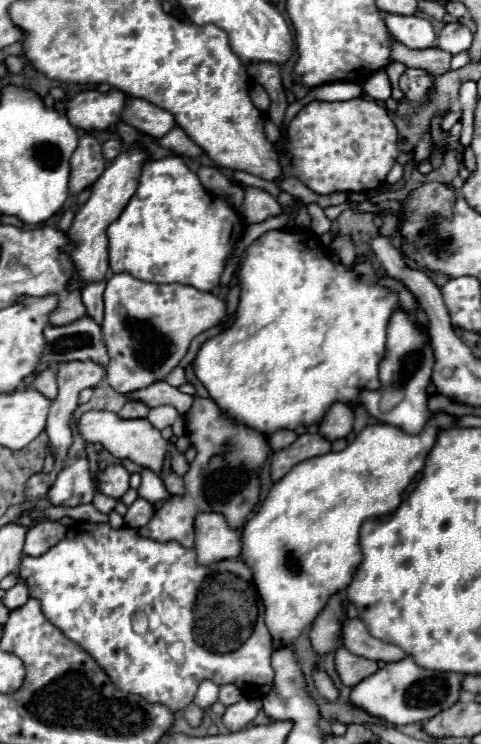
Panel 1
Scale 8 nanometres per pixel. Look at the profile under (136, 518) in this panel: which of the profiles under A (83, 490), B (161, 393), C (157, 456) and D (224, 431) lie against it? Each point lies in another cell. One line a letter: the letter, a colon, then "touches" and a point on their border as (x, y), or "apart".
A: apart
B: apart
C: apart
D: touches (149, 521)

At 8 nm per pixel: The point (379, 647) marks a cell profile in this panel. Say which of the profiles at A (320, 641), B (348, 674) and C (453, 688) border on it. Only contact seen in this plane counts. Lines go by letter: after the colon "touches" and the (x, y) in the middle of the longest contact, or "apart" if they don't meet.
A: touches (340, 628)
B: touches (359, 655)
C: touches (394, 661)

